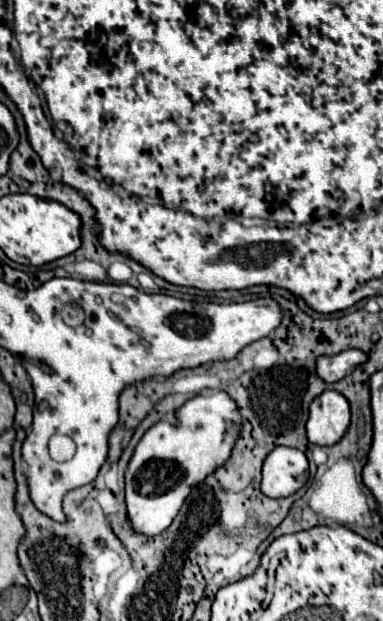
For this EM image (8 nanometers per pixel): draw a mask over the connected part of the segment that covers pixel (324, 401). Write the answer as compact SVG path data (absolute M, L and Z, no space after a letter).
M325 390L309 404L307 438L311 444L331 446L347 432L349 420L351 412L347 398L335 390Z

